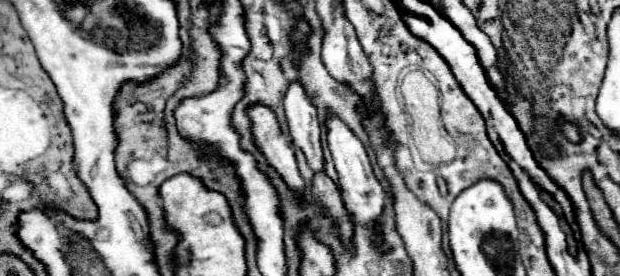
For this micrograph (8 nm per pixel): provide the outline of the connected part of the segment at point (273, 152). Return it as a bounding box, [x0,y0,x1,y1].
[247,103,305,195]

